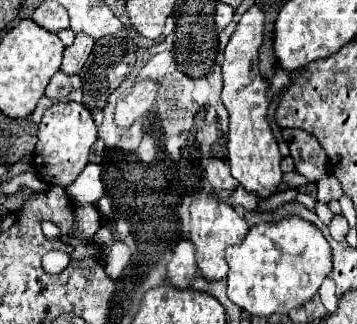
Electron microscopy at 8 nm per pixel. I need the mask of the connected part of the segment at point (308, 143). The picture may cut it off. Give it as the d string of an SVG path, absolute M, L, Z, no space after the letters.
M288 128L282 130L282 136L290 148L290 156L296 162L296 170L310 182L318 182L326 174L328 164L328 158L324 156L324 150L318 144L318 140L304 130L288 130Z

